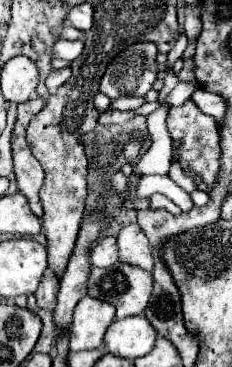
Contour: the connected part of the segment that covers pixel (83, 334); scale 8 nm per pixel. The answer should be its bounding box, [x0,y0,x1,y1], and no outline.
[69,297,115,351]

